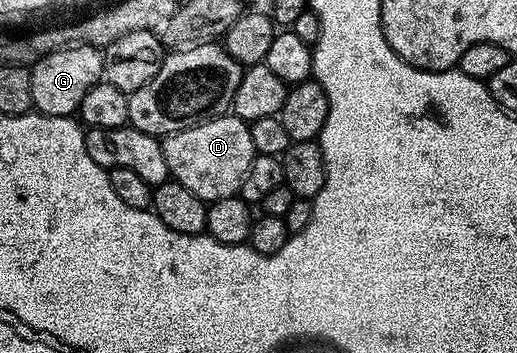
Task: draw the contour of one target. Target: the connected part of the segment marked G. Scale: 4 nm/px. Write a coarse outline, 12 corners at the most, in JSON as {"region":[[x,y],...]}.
{"region":[[59,46],[31,68],[33,108],[75,116],[104,73],[95,47]]}

